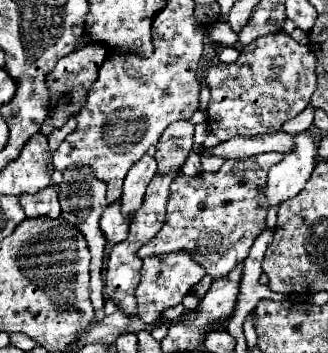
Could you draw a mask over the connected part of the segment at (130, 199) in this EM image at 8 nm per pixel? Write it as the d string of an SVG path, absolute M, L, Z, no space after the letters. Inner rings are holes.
M145 154L129 170L129 174L125 178L125 186L123 186L123 196L121 196L121 212L123 212L127 222L131 222L135 212L141 208L145 188L151 182L151 178L155 176L155 172L157 172L157 162L149 154Z

